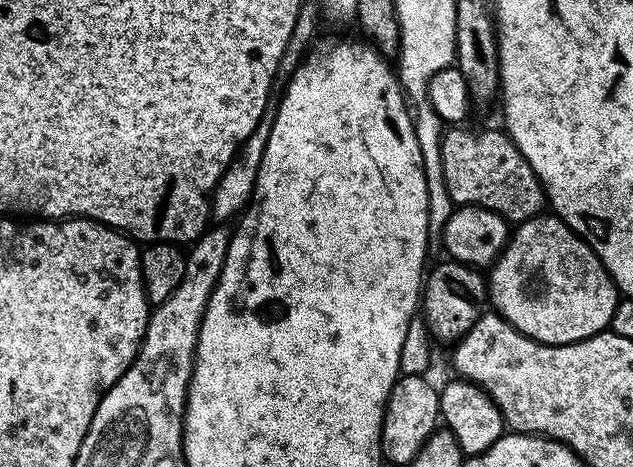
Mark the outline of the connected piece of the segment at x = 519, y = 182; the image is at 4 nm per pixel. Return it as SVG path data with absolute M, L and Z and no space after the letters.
M464 128L445 129L442 140L442 172L446 172L446 188L453 203L493 210L512 224L537 217L546 206L544 186L508 133L500 128L460 129Z

